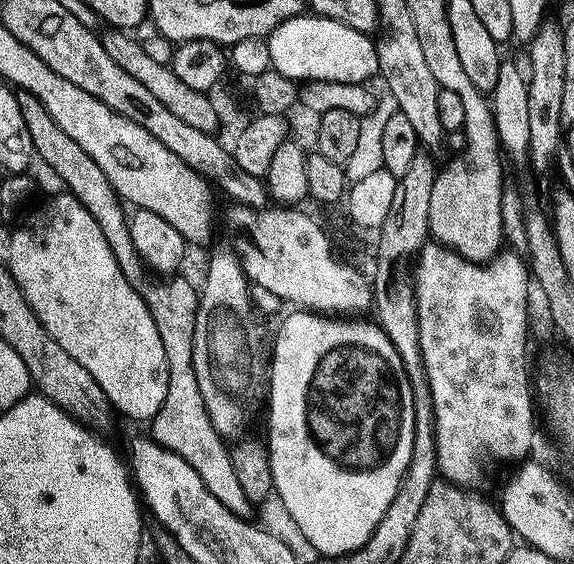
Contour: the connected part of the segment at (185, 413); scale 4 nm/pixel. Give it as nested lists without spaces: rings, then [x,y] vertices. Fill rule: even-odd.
[[[30,94],[20,95],[20,108],[22,117],[26,117],[26,125],[30,125],[30,137],[34,137],[34,149],[39,162],[45,163],[62,182],[67,190],[76,196],[76,200],[90,212],[94,221],[106,233],[106,241],[110,241],[110,249],[114,249],[114,257],[122,269],[122,273],[130,281],[134,281],[136,292],[144,298],[148,310],[153,315],[154,324],[158,327],[158,334],[162,337],[163,348],[166,349],[166,361],[169,362],[169,392],[166,395],[165,404],[161,411],[150,423],[151,438],[155,439],[160,446],[172,451],[240,519],[251,520],[254,512],[253,503],[246,497],[242,484],[238,481],[238,475],[234,469],[232,451],[229,444],[214,429],[214,421],[210,421],[210,413],[206,407],[206,401],[202,395],[202,385],[198,383],[198,373],[194,371],[194,337],[198,325],[198,313],[200,312],[201,292],[196,291],[184,279],[172,277],[168,284],[155,283],[153,276],[146,273],[145,268],[138,257],[138,249],[134,249],[134,237],[130,237],[129,212],[122,202],[120,194],[110,185],[106,173],[94,165],[90,153],[82,149],[82,145],[76,144],[62,129],[58,129],[53,117],[43,107],[40,100]]]

